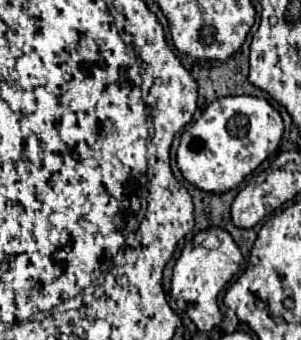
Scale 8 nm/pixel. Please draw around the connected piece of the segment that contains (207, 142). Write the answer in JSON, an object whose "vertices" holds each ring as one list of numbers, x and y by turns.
{"vertices":[[224,97,214,101,200,119,180,137,176,165,182,177,206,193,226,193,238,187,264,159,268,159,282,139,284,123,280,113,260,97]]}

